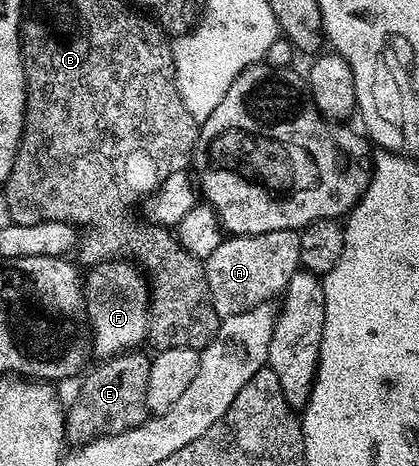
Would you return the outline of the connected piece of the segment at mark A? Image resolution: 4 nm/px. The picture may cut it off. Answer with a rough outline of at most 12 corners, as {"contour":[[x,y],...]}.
{"contour":[[299,235],[227,236],[205,265],[220,319],[278,299]]}

